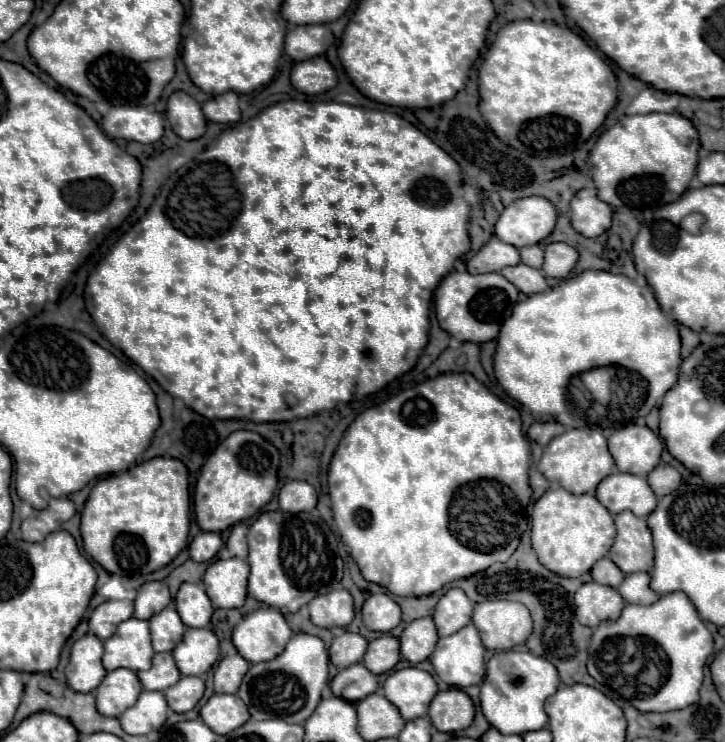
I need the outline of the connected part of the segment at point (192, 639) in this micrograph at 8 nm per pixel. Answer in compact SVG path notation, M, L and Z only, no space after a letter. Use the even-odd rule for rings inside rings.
M187 628L181 644L173 650L177 668L185 676L201 676L219 658L219 640L211 630Z

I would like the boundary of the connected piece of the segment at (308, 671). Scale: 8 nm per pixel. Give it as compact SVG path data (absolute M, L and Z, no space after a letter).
M297 632L291 636L285 652L269 662L253 664L245 674L237 696L249 708L253 720L281 718L289 724L303 724L321 700L321 690L329 680L329 656L321 638Z

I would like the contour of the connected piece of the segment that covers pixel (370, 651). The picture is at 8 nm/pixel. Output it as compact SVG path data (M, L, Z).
M379 636L377 640L369 642L369 648L365 652L363 664L373 674L389 672L399 662L399 640L393 636Z

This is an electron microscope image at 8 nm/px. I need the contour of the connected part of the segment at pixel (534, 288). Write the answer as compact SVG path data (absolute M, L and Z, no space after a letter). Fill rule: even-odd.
M517 264L517 266L507 266L501 270L501 274L513 284L517 286L523 294L535 294L535 292L545 292L549 286L545 282L545 274L537 268L529 268L525 264Z

